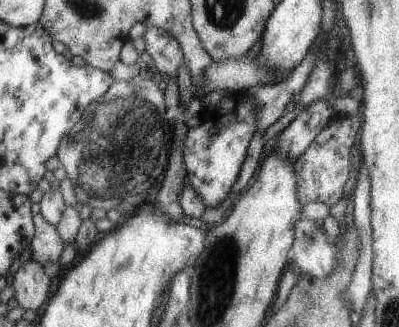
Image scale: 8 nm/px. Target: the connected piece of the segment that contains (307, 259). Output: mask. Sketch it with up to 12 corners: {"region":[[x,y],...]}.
{"region":[[313,220],[293,224],[288,259],[301,274],[321,280],[338,259]]}

